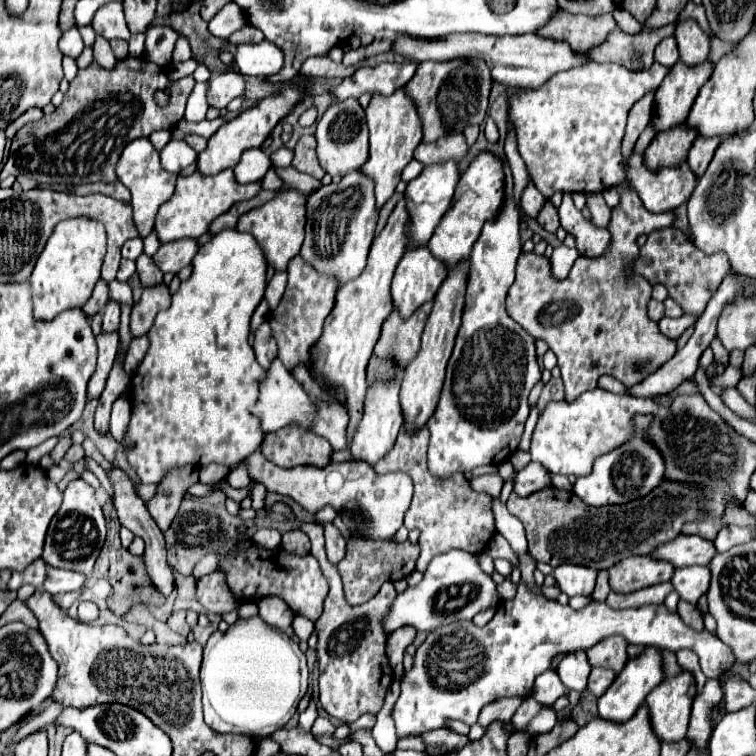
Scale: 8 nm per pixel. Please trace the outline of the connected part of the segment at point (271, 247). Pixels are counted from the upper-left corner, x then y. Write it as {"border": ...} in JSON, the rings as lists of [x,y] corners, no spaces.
{"border":[[[283,188],[275,198],[271,198],[265,206],[255,208],[239,218],[237,228],[253,234],[257,242],[261,244],[265,258],[269,264],[273,264],[275,270],[287,270],[287,262],[299,254],[303,238],[305,238],[305,204],[307,198],[293,190],[293,188]]]}

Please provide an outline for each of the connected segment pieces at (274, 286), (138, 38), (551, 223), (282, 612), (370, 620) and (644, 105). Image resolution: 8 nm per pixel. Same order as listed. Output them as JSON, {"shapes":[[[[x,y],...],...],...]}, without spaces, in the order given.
{"shapes":[[[[275,272],[267,283],[264,298],[267,300],[271,310],[278,306],[286,288],[286,281],[286,272]]],[[[133,34],[129,40],[129,56],[141,58],[143,56],[143,44],[145,44],[145,34]]],[[[547,202],[545,206],[543,206],[543,210],[541,210],[541,214],[539,214],[539,218],[537,218],[537,222],[539,222],[539,226],[541,228],[545,228],[547,232],[557,232],[557,228],[559,228],[559,216],[557,216],[557,208],[551,204],[551,202]]],[[[263,598],[263,600],[257,602],[257,606],[259,606],[259,616],[267,624],[279,626],[279,630],[289,634],[295,642],[299,642],[299,638],[293,634],[293,628],[291,628],[293,612],[291,612],[291,608],[281,598]]],[[[311,522],[311,524],[297,524],[297,528],[301,528],[309,536],[311,554],[317,558],[321,572],[327,578],[331,588],[325,600],[325,610],[315,624],[317,638],[319,638],[315,646],[317,662],[319,662],[319,690],[321,690],[319,702],[329,716],[345,724],[351,724],[367,712],[377,714],[383,706],[389,684],[393,682],[393,670],[385,654],[385,634],[381,628],[381,616],[389,610],[397,592],[391,582],[385,582],[379,594],[369,602],[361,606],[347,604],[343,596],[341,578],[335,574],[335,566],[327,560],[327,554],[325,554],[323,526],[317,522]]],[[[655,90],[649,92],[647,96],[643,96],[631,110],[629,114],[629,120],[627,120],[627,132],[625,132],[625,138],[623,138],[623,154],[629,156],[639,134],[645,130],[645,126],[649,124],[651,120],[651,114],[653,114],[653,102],[655,102]]]]}

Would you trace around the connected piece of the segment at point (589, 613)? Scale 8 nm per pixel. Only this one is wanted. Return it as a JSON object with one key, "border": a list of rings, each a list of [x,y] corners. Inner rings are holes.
{"border":[[[519,584],[517,594],[511,600],[503,600],[497,606],[497,612],[489,624],[483,628],[473,626],[471,622],[453,622],[447,626],[441,626],[437,630],[431,630],[425,642],[417,648],[415,658],[419,658],[419,670],[411,670],[405,674],[401,682],[401,696],[393,710],[393,720],[397,726],[397,738],[409,738],[409,736],[421,736],[427,730],[439,730],[445,728],[447,720],[461,720],[465,724],[475,724],[479,718],[479,712],[489,702],[495,702],[503,696],[521,696],[527,698],[533,690],[533,682],[543,670],[551,668],[551,660],[557,654],[571,654],[571,652],[587,652],[591,646],[601,642],[607,636],[621,634],[629,644],[639,646],[659,646],[661,650],[693,650],[699,656],[701,670],[709,680],[717,680],[721,674],[729,672],[735,664],[733,650],[723,644],[715,632],[709,630],[693,630],[689,628],[679,614],[673,614],[665,608],[665,604],[651,604],[641,608],[629,608],[629,610],[613,610],[607,604],[591,602],[583,610],[573,610],[571,606],[561,606],[555,600],[547,600],[541,594],[531,592],[527,586]]]}

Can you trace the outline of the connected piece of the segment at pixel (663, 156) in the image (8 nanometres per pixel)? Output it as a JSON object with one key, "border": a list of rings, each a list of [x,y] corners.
{"border":[[[683,126],[657,132],[645,150],[647,166],[651,170],[661,170],[665,166],[675,166],[687,160],[687,152],[697,136],[699,134],[695,134],[695,130],[683,130]]]}

